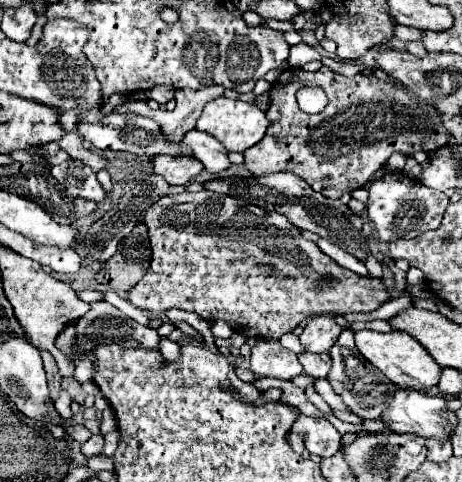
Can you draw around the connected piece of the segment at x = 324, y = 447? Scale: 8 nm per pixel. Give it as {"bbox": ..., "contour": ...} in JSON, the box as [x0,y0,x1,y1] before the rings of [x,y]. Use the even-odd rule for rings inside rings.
{"bbox":[291,412,341,458],"contour":[[[299,412],[291,432],[303,436],[305,448],[321,458],[333,456],[341,447],[340,433],[325,418],[306,416]]]}

